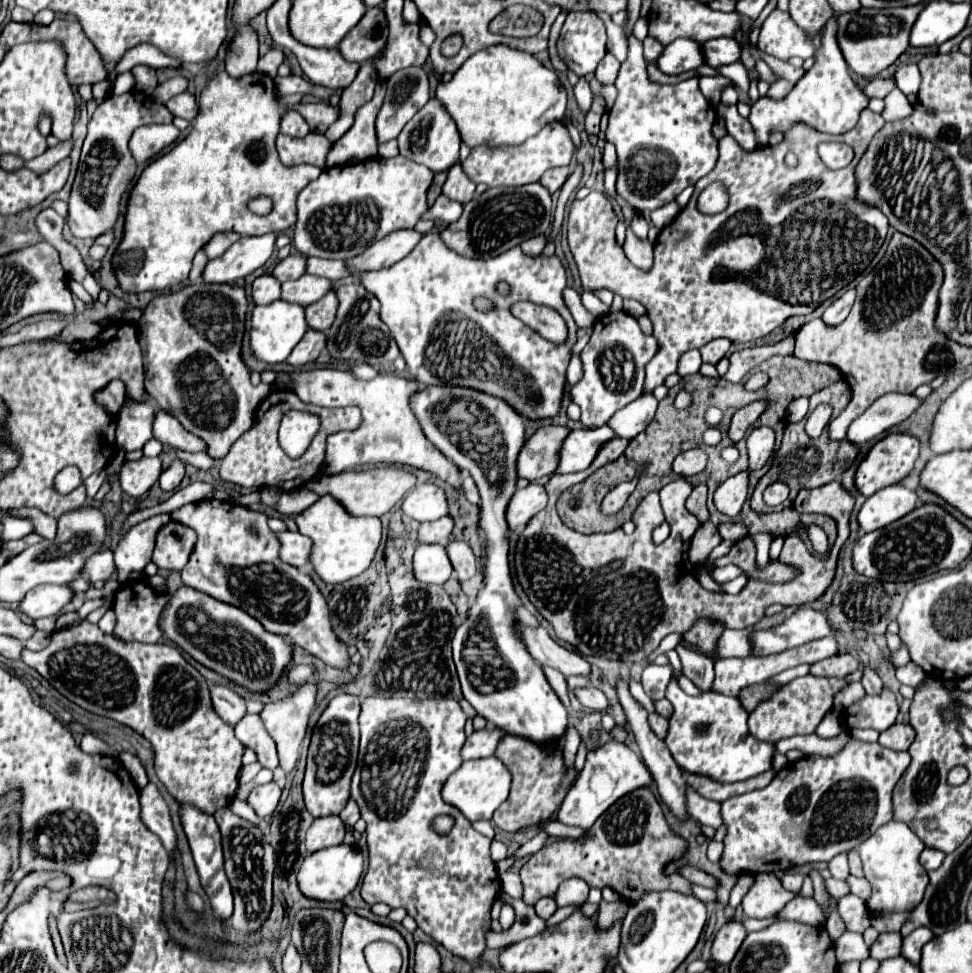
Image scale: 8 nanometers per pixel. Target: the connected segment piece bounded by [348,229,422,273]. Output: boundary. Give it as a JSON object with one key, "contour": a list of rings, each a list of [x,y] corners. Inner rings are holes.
{"contour":[[[398,229],[388,233],[388,237],[382,237],[374,241],[362,255],[348,261],[348,269],[352,273],[366,271],[366,269],[382,269],[390,267],[396,261],[404,259],[422,239],[422,235],[416,229]]]}

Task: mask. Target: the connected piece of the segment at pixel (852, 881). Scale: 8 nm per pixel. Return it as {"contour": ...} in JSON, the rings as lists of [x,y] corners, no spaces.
{"contour":[[[850,875],[848,879],[846,879],[846,883],[848,883],[848,887],[850,887],[850,893],[854,893],[854,895],[858,895],[860,899],[866,899],[866,897],[870,897],[870,883],[864,879],[864,877],[854,877],[854,875]]]}

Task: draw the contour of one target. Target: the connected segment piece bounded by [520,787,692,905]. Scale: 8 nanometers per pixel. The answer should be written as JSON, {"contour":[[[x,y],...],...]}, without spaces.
{"contour":[[[640,787],[608,807],[580,839],[556,839],[530,855],[520,869],[524,883],[522,899],[534,905],[540,897],[552,897],[558,885],[570,877],[580,877],[596,889],[610,887],[626,903],[636,903],[644,893],[664,889],[692,895],[692,883],[686,881],[686,877],[664,873],[664,867],[684,857],[686,851],[688,841],[670,829],[660,803],[652,803],[652,791]]]}

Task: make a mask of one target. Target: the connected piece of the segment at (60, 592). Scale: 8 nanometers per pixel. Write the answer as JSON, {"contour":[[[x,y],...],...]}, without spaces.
{"contour":[[[40,585],[32,589],[18,605],[32,619],[56,617],[74,597],[74,591],[66,585]]]}

